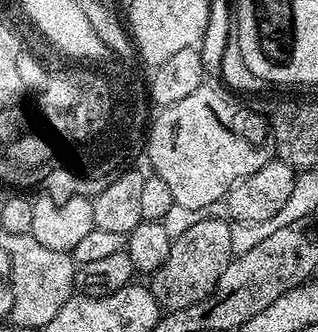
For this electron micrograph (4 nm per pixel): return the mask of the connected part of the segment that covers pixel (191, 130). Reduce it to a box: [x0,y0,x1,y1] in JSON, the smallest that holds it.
[146,82,274,208]

